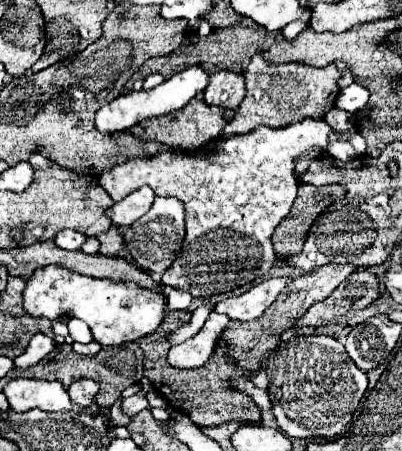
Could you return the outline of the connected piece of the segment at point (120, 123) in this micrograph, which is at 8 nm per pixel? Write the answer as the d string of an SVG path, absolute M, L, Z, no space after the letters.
M187 67L181 73L173 75L171 79L165 79L161 85L157 85L151 91L131 91L125 95L115 97L111 103L103 105L97 115L95 115L95 127L101 133L117 133L117 131L125 131L133 125L137 125L139 121L147 119L147 117L157 117L157 115L167 115L171 111L183 109L187 105L189 99L201 95L205 91L209 83L209 73L205 73L205 69L201 67Z

